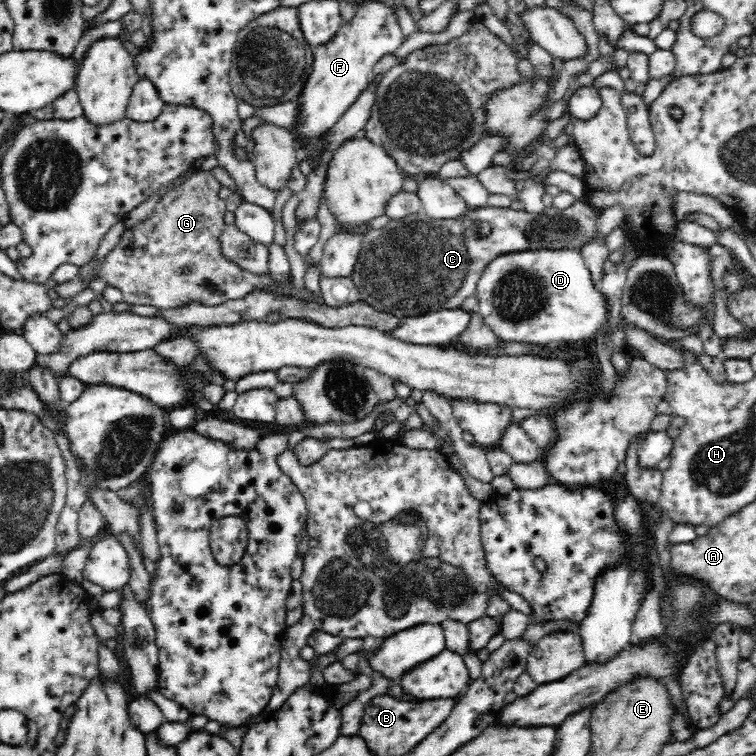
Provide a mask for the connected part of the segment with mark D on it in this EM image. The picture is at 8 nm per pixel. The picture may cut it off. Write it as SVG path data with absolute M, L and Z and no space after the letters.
M530 249L498 256L485 268L477 282L477 311L483 322L504 342L548 345L592 342L606 322L604 294L593 283L591 272L578 249Z

